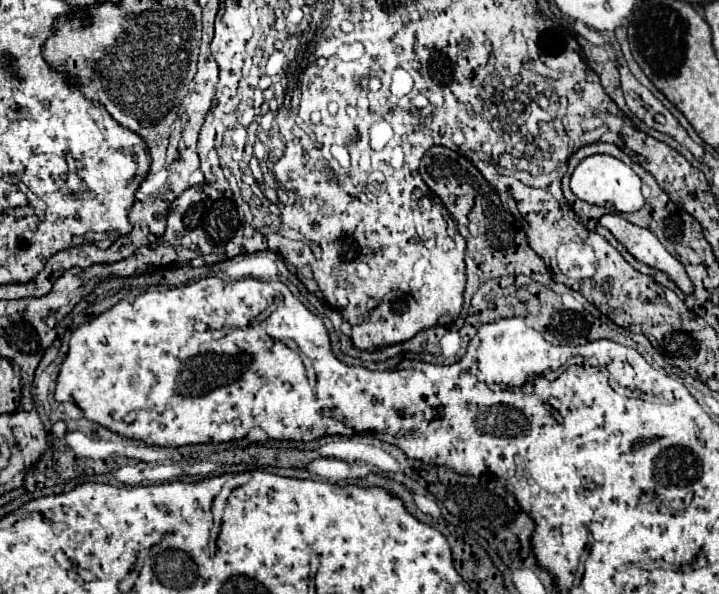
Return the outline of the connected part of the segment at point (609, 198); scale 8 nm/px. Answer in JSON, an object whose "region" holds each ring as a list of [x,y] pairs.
{"region":[[[591,155],[587,159],[583,159],[573,175],[571,175],[571,191],[593,205],[601,205],[601,207],[609,207],[617,213],[631,213],[631,211],[639,211],[645,205],[645,197],[641,193],[641,177],[623,161],[615,159],[613,155]]]}

